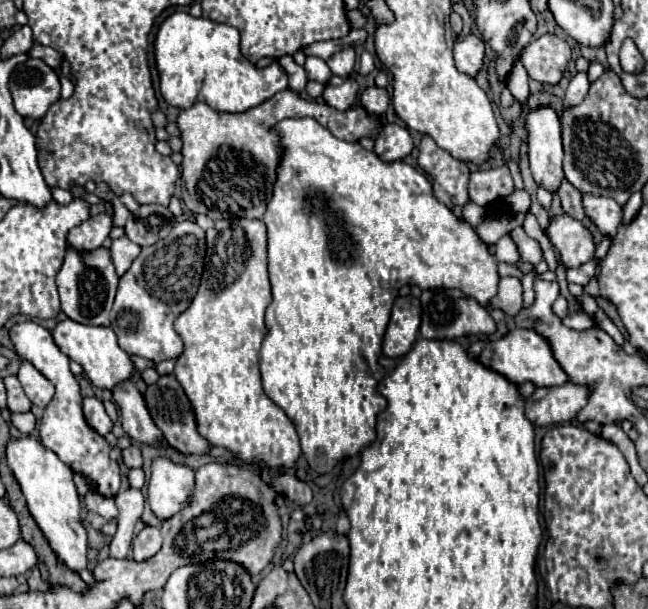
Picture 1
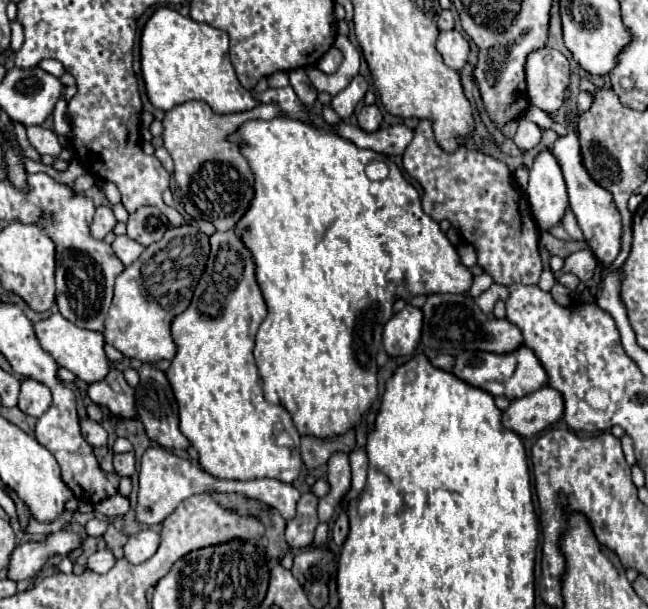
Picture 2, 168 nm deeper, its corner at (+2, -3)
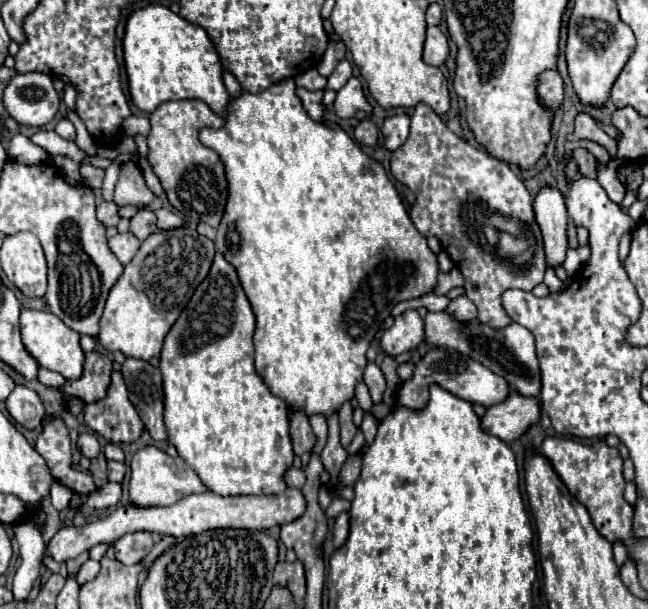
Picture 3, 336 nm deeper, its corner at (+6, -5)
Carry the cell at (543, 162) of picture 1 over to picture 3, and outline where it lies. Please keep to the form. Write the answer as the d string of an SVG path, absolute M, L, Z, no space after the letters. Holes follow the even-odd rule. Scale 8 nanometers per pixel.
M542 186L534 198L534 216L544 238L544 250L548 266L560 266L564 262L568 242L566 242L566 204L562 192L556 186Z

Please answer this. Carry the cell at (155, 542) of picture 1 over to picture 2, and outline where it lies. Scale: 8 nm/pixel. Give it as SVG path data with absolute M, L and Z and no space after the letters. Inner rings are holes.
M144 528L128 538L128 542L124 546L124 556L132 564L146 562L148 558L154 556L154 552L158 550L158 544L160 544L160 534L150 528Z

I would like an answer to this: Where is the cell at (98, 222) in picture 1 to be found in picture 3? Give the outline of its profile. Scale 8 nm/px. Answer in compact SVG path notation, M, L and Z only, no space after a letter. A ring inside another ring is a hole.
M102 202L98 208L96 208L96 216L98 220L102 222L104 228L110 228L110 226L116 226L120 216L118 216L118 206L114 202Z

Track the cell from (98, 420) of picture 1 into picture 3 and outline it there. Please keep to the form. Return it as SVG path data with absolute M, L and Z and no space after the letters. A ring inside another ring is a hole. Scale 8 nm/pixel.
M90 432L80 434L80 438L78 438L78 448L80 448L82 454L88 456L88 458L96 458L96 456L100 454L100 444L98 444L96 436L90 434Z

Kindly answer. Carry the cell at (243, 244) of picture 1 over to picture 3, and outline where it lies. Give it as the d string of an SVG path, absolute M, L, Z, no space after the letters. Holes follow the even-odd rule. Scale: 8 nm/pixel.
M216 252L208 276L200 282L200 286L196 288L194 296L186 304L184 312L174 322L174 326L170 328L170 332L166 334L162 356L160 356L160 372L162 372L162 378L164 378L164 424L168 428L168 440L170 440L170 444L176 446L178 454L200 476L200 480L208 486L208 490L212 490L212 492L216 492L220 496L236 496L236 494L282 494L286 490L284 474L292 466L292 460L294 460L292 442L290 442L290 434L288 434L288 408L286 408L284 400L276 398L268 390L268 386L264 384L264 380L254 370L254 344L252 344L254 328L256 328L256 318L254 318L252 306L250 306L250 302L248 302L248 298L244 294L244 288L242 288L242 284L238 280L238 272L224 258L222 252Z

